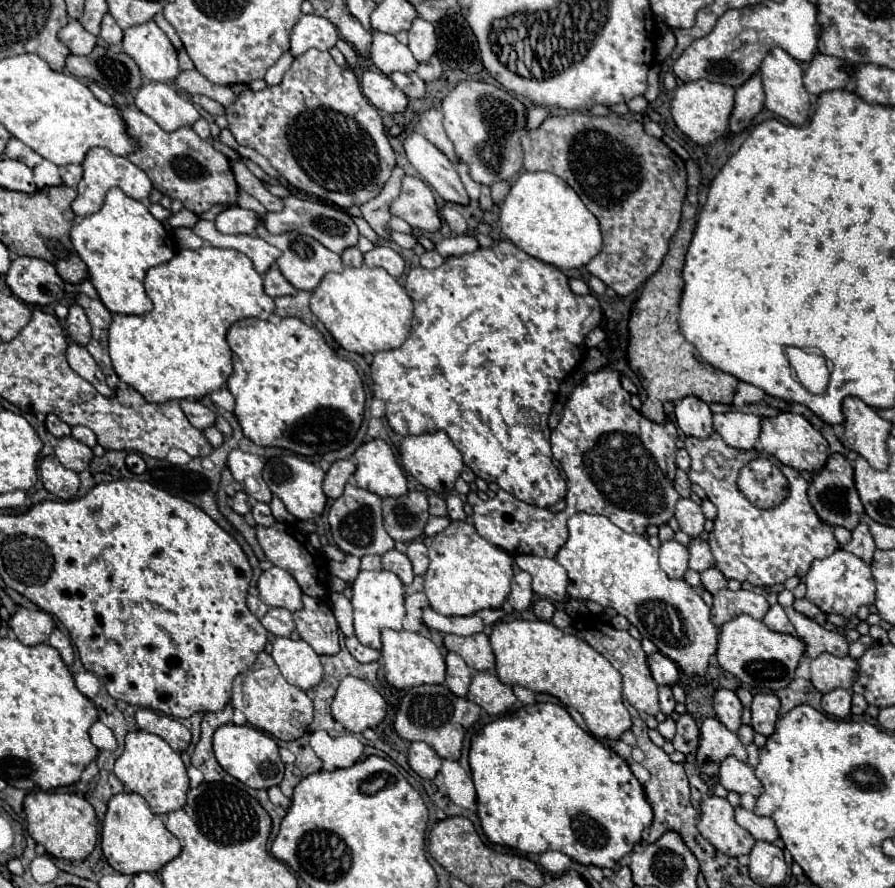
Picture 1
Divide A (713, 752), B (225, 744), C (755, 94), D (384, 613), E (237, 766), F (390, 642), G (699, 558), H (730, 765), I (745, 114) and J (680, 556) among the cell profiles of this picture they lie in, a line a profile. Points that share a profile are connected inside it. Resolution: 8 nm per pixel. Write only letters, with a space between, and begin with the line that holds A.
A
B E
C I
D
F
G
H
J

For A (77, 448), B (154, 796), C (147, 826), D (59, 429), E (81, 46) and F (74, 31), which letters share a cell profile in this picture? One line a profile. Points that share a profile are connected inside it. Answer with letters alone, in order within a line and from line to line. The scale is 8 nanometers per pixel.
A
B
C
D
E F

